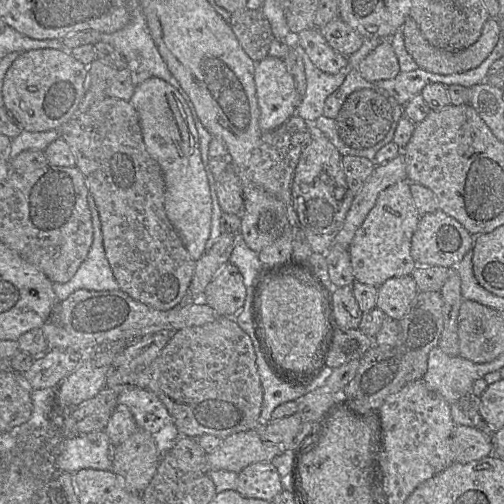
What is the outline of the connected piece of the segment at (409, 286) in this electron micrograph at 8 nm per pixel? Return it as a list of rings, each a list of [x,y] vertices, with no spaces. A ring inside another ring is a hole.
[[[413,274],[393,277],[379,287],[379,307],[385,315],[399,319],[409,311],[420,294]]]

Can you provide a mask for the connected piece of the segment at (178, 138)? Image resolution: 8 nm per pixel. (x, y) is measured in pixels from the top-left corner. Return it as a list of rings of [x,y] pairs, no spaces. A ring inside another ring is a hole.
[[[147,74],[130,89],[128,98],[136,113],[140,135],[161,167],[166,187],[165,210],[185,250],[193,260],[206,249],[212,223],[211,188],[198,150],[197,132],[190,110],[179,91],[165,80]]]

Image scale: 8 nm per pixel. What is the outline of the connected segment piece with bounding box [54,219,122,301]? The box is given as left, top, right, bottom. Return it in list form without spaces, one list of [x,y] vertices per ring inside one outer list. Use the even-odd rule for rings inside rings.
[[[100,219],[99,225],[94,225],[94,239],[91,248],[73,279],[66,284],[54,284],[58,301],[65,300],[78,290],[122,291],[122,285],[109,259]]]

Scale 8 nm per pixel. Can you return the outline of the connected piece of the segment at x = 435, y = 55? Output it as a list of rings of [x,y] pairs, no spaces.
[[[409,17],[403,27],[402,36],[415,61],[425,70],[438,73],[458,73],[480,67],[485,63],[499,47],[501,47],[502,33],[494,19],[490,19],[481,37],[469,44],[447,44],[439,42],[431,36],[424,24],[414,17]]]

